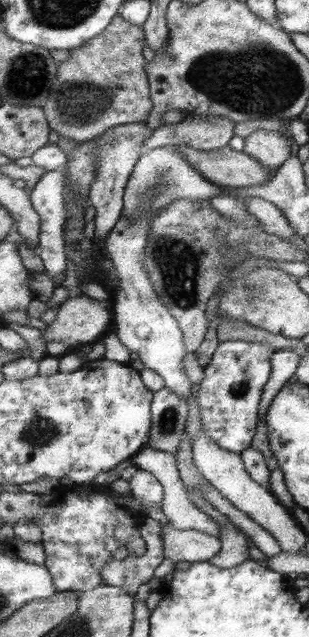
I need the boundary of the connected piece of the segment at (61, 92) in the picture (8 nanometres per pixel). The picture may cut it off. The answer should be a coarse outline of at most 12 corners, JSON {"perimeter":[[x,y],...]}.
{"perimeter":[[142,27],[69,51],[41,106],[82,143],[153,108]]}

